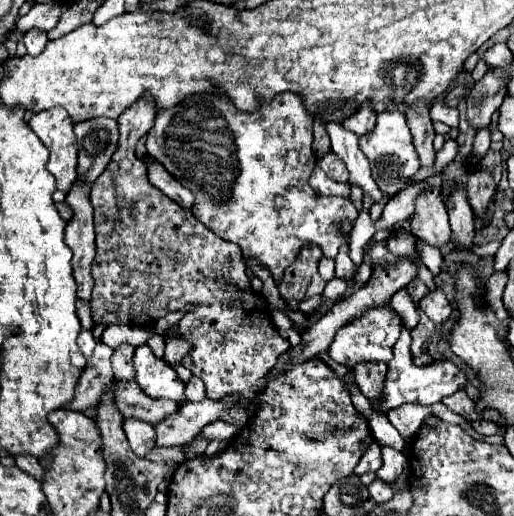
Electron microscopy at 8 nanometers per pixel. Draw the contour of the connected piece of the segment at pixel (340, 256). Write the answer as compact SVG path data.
M341 245L335 257L335 277L349 281L355 275L355 263L349 257L349 245Z

